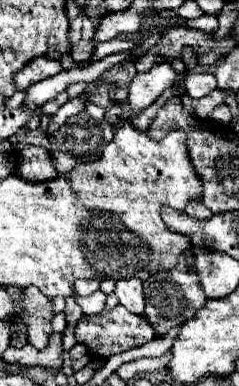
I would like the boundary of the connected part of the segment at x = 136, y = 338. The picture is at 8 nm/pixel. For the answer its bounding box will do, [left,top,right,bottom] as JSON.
[75,305,155,359]

